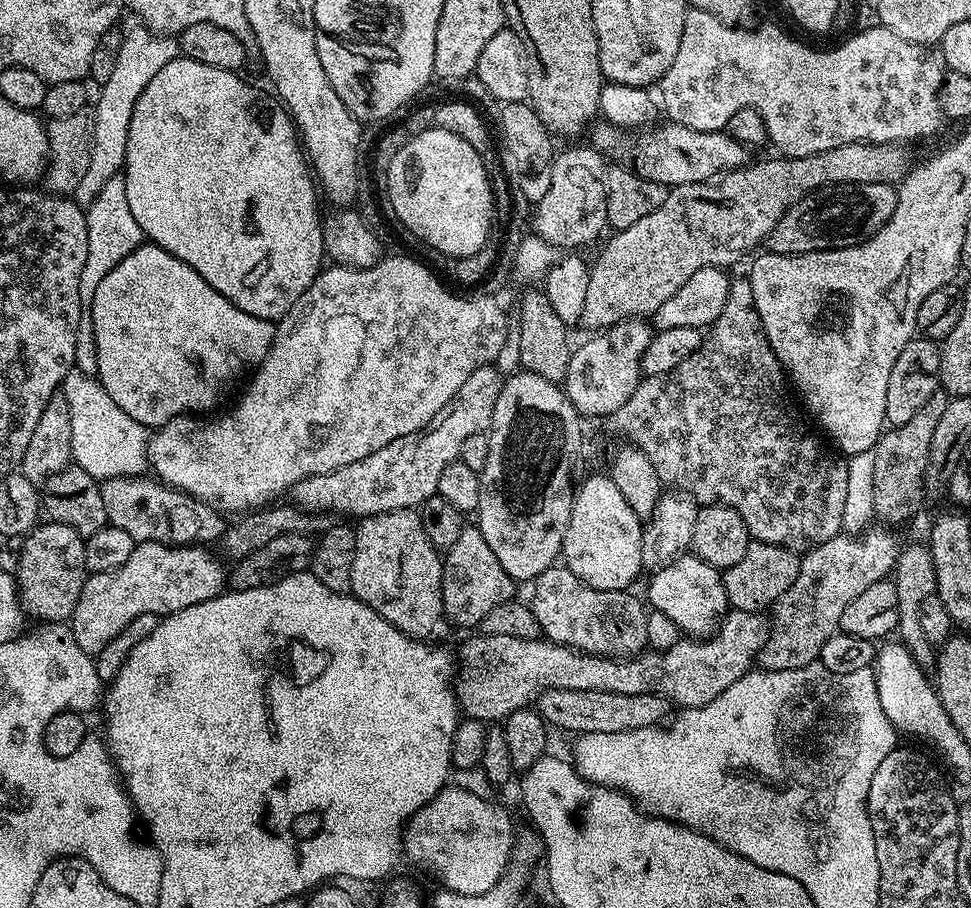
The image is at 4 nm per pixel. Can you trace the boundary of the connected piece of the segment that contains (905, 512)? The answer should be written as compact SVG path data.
M936 389L929 401L910 421L887 429L876 444L874 458L874 515L882 524L895 526L908 521L920 508L926 496L924 476L928 466L930 443L941 415L949 402L944 389Z

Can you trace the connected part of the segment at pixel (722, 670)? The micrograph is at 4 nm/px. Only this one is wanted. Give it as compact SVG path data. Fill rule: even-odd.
M729 611L721 619L715 633L707 638L682 638L670 650L654 652L644 650L627 658L607 655L592 655L576 651L566 645L556 644L547 638L527 640L509 636L475 634L458 652L458 671L454 676L454 691L457 705L465 717L485 722L502 722L514 710L529 707L536 697L550 688L562 690L606 690L610 694L658 694L673 705L685 708L701 708L718 694L730 690L738 678L753 671L762 646L768 640L770 624L761 613Z

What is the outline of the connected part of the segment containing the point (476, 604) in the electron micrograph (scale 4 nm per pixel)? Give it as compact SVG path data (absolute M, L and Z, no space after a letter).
M465 526L458 540L443 553L444 569L442 570L442 602L444 616L456 624L478 626L494 606L513 599L517 595L517 581L506 574L502 562L494 558L486 538L482 538L479 527Z

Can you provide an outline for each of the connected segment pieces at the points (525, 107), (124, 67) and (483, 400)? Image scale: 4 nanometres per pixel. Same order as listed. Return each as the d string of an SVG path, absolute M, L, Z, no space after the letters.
M519 100L513 104L500 104L500 136L498 132L498 155L502 172L508 175L511 191L536 205L550 190L550 170L554 159L553 133L548 131L542 118L531 103Z
M135 26L124 32L122 47L118 52L118 62L110 79L99 89L96 108L92 113L95 118L94 134L92 135L90 163L82 174L82 182L78 182L74 193L77 204L87 206L98 198L98 190L110 182L110 178L121 175L126 158L126 138L130 130L130 118L136 105L136 100L146 90L150 79L168 61L179 56L179 41L171 36L157 36L148 28Z
M492 364L474 370L474 374L470 374L470 378L462 382L458 394L454 394L454 398L450 398L450 402L446 402L446 406L442 406L442 410L438 410L438 414L434 414L434 418L422 430L414 434L406 434L402 438L394 438L394 442L382 446L382 450L374 450L374 454L358 462L350 462L350 466L342 466L330 474L318 474L306 478L294 489L295 503L305 512L331 512L341 517L356 516L355 518L377 516L383 512L393 512L403 508L419 509L427 499L437 495L436 487L438 478L442 478L442 470L446 470L448 464L459 460L466 438L470 438L470 434L488 432L491 429L494 406L498 402L503 386L502 373Z

